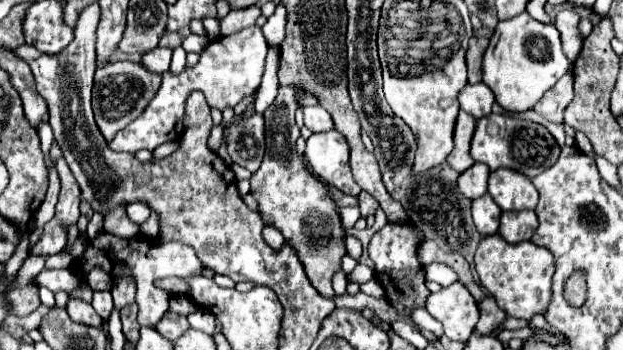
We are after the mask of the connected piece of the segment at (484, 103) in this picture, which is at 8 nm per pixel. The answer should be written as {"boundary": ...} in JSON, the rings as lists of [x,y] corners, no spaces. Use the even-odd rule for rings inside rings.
{"boundary":[[[485,83],[467,85],[459,93],[459,103],[461,103],[463,111],[473,115],[475,119],[481,119],[491,113],[491,107],[495,103],[495,95],[489,87],[485,87]]]}

